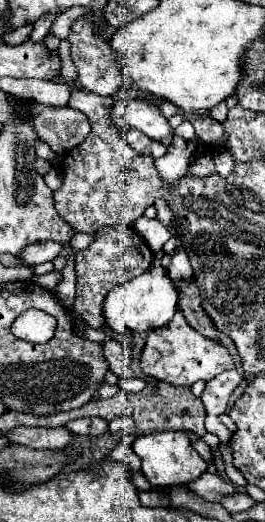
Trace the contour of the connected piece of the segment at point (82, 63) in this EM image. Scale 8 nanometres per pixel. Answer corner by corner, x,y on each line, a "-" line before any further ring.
85,16
77,18
77,20
71,24
71,32
69,32
67,40
69,40
69,44
71,44
71,60
73,60
73,64
77,66
79,82
81,82
87,90
91,90
91,92
95,92
95,94
99,94
99,96
113,96
121,86
129,84
127,78
123,76
123,72
121,72
117,60
115,60
115,52
109,48
109,44
107,44
105,40
101,40
101,38
97,36
97,26
95,26
91,20
87,20

